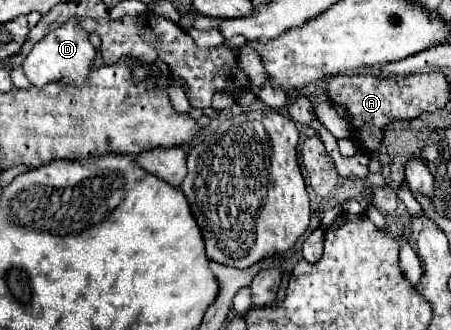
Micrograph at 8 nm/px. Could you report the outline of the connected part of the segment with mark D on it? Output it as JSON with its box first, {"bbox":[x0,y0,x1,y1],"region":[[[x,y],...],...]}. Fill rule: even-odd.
{"bbox":[22,19,96,87],"region":[[[70,19],[64,25],[60,25],[58,29],[50,31],[44,39],[40,39],[32,47],[32,51],[28,53],[28,57],[22,63],[22,69],[34,87],[44,87],[46,83],[60,81],[60,79],[66,79],[70,83],[82,83],[88,77],[88,71],[92,69],[94,57],[96,57],[96,49],[88,41],[86,31],[82,31],[78,27],[76,19]]]}

